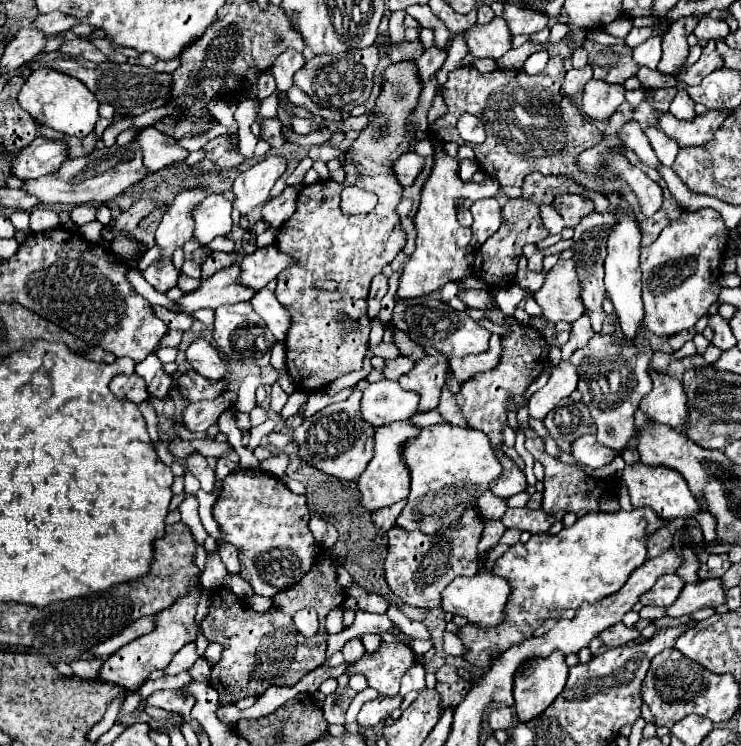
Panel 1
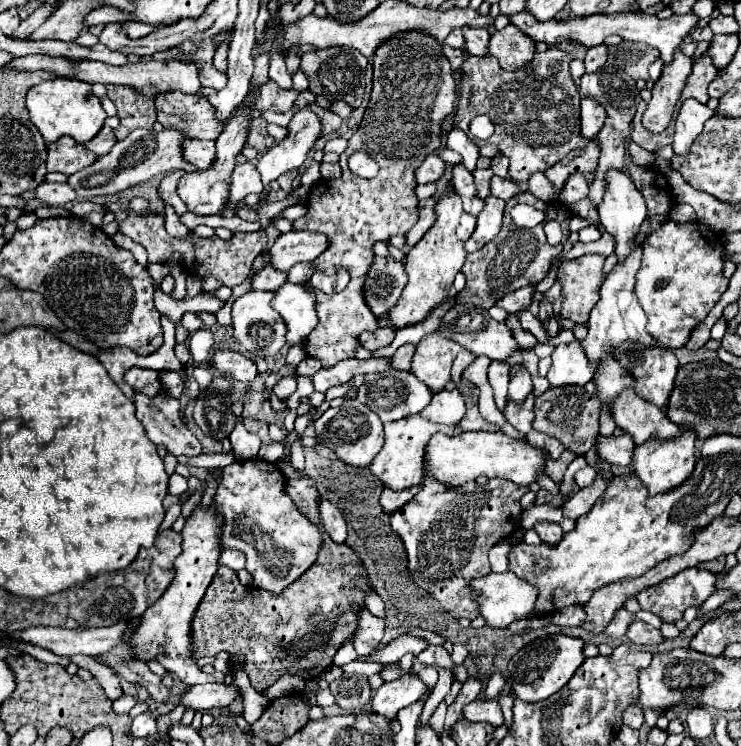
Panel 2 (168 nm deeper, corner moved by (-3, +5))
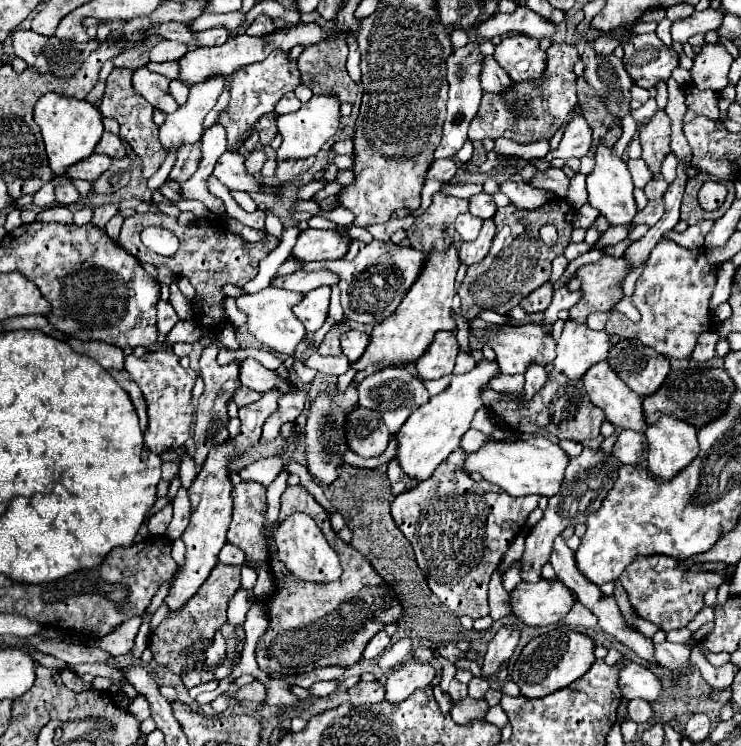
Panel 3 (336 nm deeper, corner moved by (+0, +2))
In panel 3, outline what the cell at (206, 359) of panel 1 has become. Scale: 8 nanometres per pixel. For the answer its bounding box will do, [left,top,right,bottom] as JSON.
[241,358,293,394]

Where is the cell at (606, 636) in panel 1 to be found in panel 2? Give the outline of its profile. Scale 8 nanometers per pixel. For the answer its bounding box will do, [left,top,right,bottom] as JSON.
[626,619,664,645]

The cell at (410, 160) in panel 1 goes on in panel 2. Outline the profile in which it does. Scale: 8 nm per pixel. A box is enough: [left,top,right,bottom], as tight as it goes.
[414,153,444,183]

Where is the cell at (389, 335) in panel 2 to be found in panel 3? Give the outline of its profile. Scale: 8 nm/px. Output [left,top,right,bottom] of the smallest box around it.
[339,330,369,362]

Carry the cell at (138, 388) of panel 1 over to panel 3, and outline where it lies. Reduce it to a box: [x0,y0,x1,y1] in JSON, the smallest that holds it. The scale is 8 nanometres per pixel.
[125,346,197,456]

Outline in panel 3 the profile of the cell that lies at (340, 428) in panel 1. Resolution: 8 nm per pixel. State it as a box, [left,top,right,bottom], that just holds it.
[345,406,391,458]

